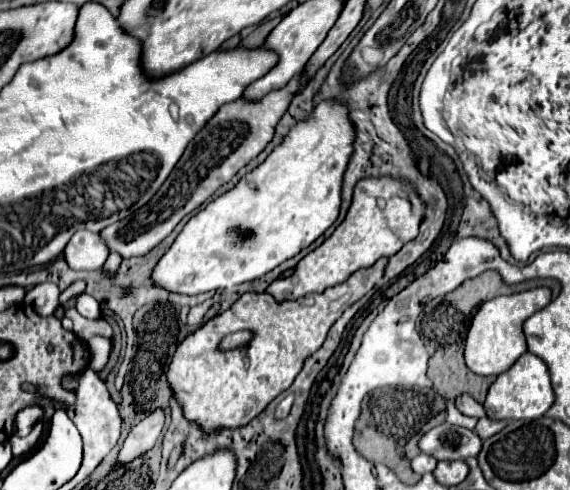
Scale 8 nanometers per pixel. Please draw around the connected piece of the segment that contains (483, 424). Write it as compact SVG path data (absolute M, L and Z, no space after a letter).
M485 417L485 419L479 419L479 423L477 423L477 427L475 427L475 433L477 433L481 439L487 439L487 437L499 433L503 427L507 427L507 421L495 421L495 419Z

